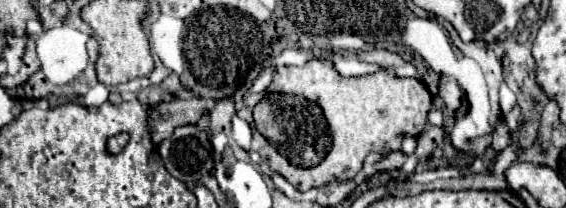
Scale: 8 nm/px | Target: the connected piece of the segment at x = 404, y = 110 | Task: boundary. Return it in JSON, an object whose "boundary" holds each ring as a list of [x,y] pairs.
{"boundary":[[[313,58],[309,64],[301,68],[299,66],[279,68],[267,92],[299,94],[309,102],[315,102],[323,110],[323,116],[327,118],[329,124],[333,148],[329,150],[325,160],[321,160],[313,168],[295,168],[279,152],[275,152],[273,146],[257,132],[252,110],[249,108],[237,110],[237,115],[247,121],[251,127],[251,150],[259,152],[259,156],[271,166],[271,170],[281,174],[299,192],[321,188],[335,180],[343,182],[355,178],[355,174],[361,170],[365,158],[371,152],[387,156],[393,150],[401,150],[403,136],[407,134],[419,136],[429,124],[427,114],[433,110],[433,96],[417,78],[397,78],[385,70],[359,78],[343,78],[331,66],[329,60],[317,60],[317,58]]]}

